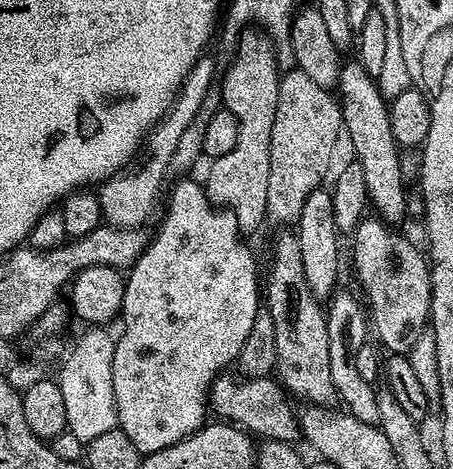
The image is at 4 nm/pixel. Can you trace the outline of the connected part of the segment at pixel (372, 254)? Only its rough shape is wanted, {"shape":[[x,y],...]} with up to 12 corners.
{"shape":[[375,216],[352,231],[375,335],[407,354],[432,313],[428,259]]}

